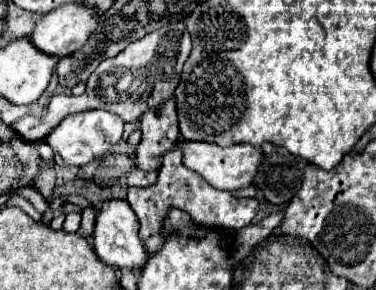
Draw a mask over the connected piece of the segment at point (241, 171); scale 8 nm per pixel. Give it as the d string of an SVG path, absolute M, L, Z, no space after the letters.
M186 142L180 144L182 150L182 164L188 170L200 174L210 186L218 190L238 190L252 184L252 176L256 176L260 166L260 148L250 144L234 144L228 148L220 148L216 144L200 144L200 142Z

